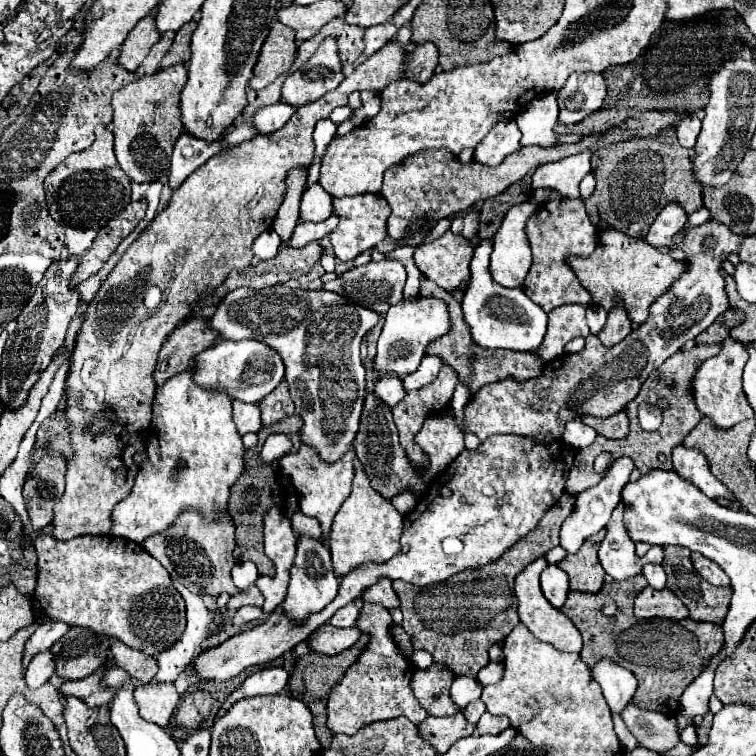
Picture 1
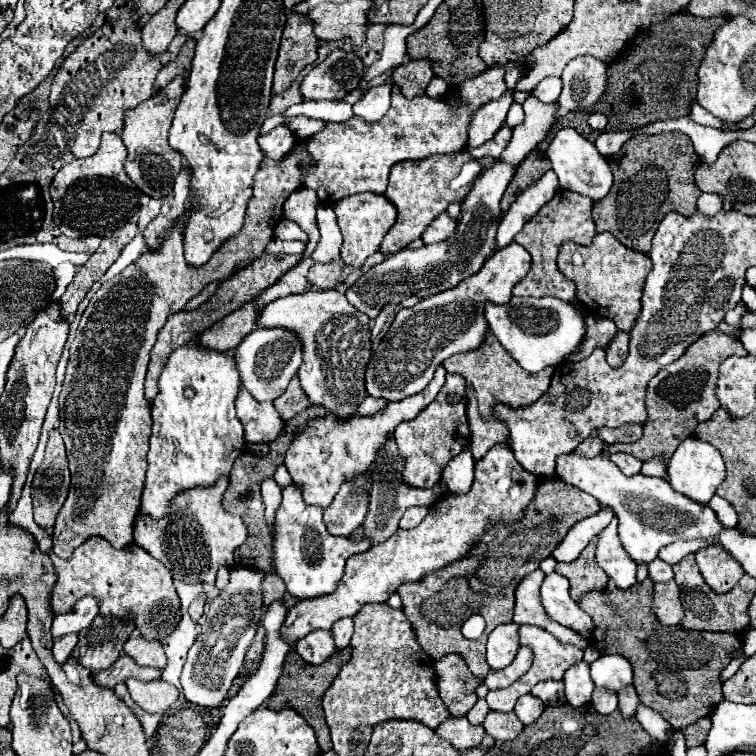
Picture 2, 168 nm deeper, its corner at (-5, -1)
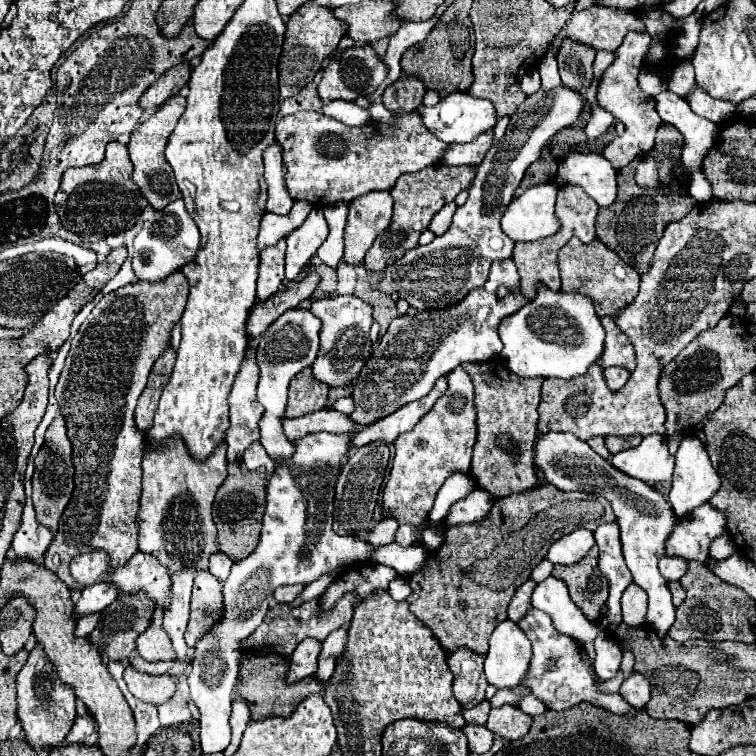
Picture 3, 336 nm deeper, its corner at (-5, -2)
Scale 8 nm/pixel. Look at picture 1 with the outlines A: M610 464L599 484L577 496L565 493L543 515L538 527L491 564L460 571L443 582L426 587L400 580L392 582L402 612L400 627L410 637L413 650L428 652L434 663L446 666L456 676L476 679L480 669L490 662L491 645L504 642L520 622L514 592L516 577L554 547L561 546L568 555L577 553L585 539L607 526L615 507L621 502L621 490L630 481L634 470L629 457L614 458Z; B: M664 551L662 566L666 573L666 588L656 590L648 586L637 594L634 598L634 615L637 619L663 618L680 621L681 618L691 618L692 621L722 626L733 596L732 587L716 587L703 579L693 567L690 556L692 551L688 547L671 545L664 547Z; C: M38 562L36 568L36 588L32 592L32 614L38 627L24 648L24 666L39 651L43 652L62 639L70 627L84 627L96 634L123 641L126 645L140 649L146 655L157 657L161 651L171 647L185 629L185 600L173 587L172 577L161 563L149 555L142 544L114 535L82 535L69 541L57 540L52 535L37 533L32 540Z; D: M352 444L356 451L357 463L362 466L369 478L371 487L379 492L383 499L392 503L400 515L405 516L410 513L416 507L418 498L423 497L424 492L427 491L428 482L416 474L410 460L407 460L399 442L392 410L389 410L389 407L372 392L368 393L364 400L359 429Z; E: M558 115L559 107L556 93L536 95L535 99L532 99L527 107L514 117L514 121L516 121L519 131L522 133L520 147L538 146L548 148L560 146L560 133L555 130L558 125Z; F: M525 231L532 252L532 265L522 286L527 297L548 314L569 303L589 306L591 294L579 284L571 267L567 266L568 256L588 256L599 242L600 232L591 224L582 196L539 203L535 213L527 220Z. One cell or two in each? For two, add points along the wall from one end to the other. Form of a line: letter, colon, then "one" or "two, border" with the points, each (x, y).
A: two, border (576, 496), (572, 511), (562, 521), (560, 526), (559, 545)
B: two, border (665, 588), (668, 588), (682, 602), (687, 610), (688, 617)
C: two, border (38, 624), (43, 621), (59, 620), (70, 626)
D: two, border (418, 497), (413, 492), (405, 490), (397, 494), (390, 502)
E: one
F: one

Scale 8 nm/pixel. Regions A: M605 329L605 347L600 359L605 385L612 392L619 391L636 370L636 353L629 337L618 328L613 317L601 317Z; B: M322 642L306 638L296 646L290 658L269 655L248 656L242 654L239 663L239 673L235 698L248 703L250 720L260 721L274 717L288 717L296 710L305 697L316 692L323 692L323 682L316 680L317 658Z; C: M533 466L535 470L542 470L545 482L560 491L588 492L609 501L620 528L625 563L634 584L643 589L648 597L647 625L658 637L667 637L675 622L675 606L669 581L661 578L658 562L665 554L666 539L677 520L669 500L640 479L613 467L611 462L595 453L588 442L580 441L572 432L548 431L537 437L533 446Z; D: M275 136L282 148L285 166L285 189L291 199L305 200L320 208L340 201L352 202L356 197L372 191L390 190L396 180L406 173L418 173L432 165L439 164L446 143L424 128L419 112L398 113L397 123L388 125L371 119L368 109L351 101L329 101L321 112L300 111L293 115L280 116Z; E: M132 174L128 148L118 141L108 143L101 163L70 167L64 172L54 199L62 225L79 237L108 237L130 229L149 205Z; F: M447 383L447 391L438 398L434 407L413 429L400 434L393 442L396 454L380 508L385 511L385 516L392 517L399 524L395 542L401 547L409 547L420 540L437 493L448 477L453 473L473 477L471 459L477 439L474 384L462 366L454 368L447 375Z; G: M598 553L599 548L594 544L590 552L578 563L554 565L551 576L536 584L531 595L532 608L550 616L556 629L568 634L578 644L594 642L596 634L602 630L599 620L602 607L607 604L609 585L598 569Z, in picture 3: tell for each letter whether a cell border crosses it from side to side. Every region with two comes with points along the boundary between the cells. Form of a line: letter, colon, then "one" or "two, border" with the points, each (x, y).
A: two, border (603, 369), (615, 365), (626, 368), (631, 373)
B: two, border (289, 658), (284, 678), (287, 682), (294, 683), (298, 680), (314, 676)
C: one
D: two, border (321, 112), (349, 126), (358, 127), (372, 122)
E: one
F: two, border (427, 522), (418, 528), (407, 523), (399, 525)
G: two, border (551, 576), (559, 578), (566, 585), (571, 601), (589, 620), (598, 622)

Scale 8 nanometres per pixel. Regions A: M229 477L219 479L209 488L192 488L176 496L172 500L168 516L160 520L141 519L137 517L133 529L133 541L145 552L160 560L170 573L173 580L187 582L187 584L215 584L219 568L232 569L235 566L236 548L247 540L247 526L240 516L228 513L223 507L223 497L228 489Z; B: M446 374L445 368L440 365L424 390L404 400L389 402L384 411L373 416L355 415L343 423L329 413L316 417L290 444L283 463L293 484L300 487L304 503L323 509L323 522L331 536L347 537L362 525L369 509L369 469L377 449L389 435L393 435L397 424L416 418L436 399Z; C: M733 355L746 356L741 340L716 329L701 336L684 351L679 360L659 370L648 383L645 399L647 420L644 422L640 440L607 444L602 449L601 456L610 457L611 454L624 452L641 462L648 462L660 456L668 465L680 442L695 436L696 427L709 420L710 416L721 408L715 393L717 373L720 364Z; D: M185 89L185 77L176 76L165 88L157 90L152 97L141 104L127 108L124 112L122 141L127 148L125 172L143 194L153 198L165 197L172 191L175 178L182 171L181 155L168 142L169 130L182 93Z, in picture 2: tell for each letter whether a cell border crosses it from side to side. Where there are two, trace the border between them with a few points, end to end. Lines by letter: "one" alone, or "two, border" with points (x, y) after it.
A: one
B: two, border (368, 473), (365, 472), (357, 478), (347, 480), (323, 509)
C: one
D: one

